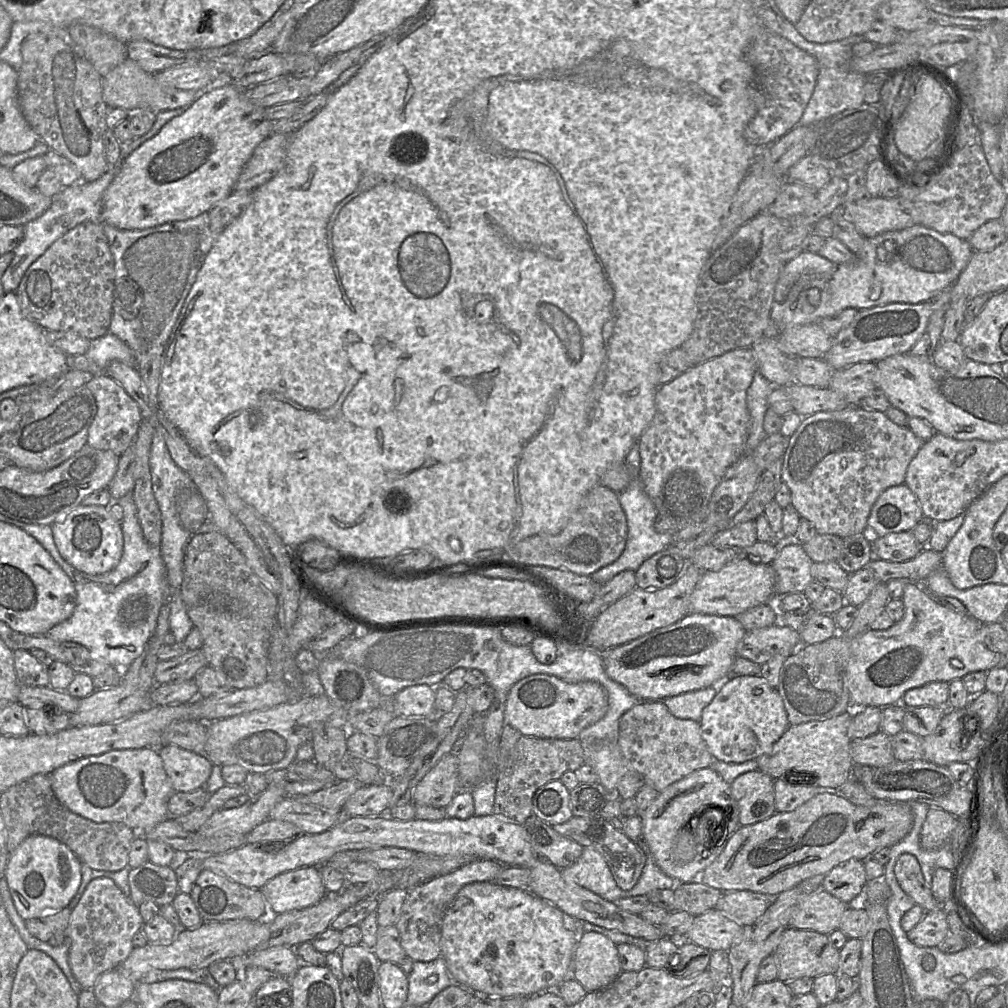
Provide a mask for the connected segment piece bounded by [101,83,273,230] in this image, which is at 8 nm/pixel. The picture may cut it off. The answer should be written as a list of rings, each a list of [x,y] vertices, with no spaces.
[[[234,84],[211,86],[180,116],[166,123],[151,139],[126,157],[104,192],[102,221],[121,230],[143,230],[195,218],[227,198],[256,147],[272,134],[273,121]]]

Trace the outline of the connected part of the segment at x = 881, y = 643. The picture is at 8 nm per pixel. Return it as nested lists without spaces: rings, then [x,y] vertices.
[[[906,583],[902,601],[905,614],[886,630],[869,629],[853,639],[850,657],[843,671],[843,681],[853,707],[884,708],[900,703],[906,691],[930,682],[951,682],[976,671],[988,672],[1003,664],[1004,656],[991,651],[982,641],[983,623],[968,614],[960,614],[935,601],[917,583]]]

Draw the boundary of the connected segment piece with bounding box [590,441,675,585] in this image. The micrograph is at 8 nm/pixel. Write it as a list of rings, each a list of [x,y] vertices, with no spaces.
[[[639,441],[631,448],[626,456],[625,465],[630,474],[630,483],[628,487],[621,493],[617,493],[619,502],[627,519],[627,541],[621,556],[613,563],[602,567],[594,572],[590,577],[598,584],[604,584],[614,578],[622,571],[630,570],[636,572],[644,561],[652,557],[654,554],[668,549],[668,546],[674,541],[673,534],[675,529],[670,529],[665,533],[658,533],[655,530],[655,520],[658,516],[657,509],[651,499],[644,491],[643,484],[639,477],[640,471],[640,454]]]

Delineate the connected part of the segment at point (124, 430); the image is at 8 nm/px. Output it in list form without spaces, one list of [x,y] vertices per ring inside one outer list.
[[[106,373],[94,375],[85,385],[92,392],[97,405],[96,415],[88,430],[87,444],[121,456],[134,441],[142,423],[141,410],[137,402]]]

